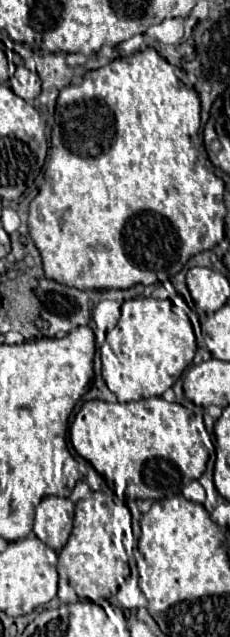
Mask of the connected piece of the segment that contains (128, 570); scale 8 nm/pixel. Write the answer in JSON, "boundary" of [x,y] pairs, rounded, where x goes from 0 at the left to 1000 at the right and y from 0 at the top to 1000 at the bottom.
{"boundary":[[[404,772],[396,782],[343,785],[326,791],[326,819],[317,819],[317,835],[274,857],[274,863],[252,870],[248,898],[257,904],[287,904],[300,917],[326,923],[343,939],[396,942],[413,948],[452,951],[457,942],[496,953],[578,958],[609,953],[639,953],[643,943],[600,922],[600,892],[578,871],[578,859],[591,857],[574,834],[574,810],[548,790],[500,780],[500,788],[517,785],[517,793],[491,793],[483,804],[517,813],[500,816],[500,826],[552,829],[543,838],[500,835],[517,841],[517,851],[535,848],[535,857],[552,863],[552,876],[509,876],[500,873],[500,857],[483,851],[483,804],[465,801],[457,776],[448,772]]]}

